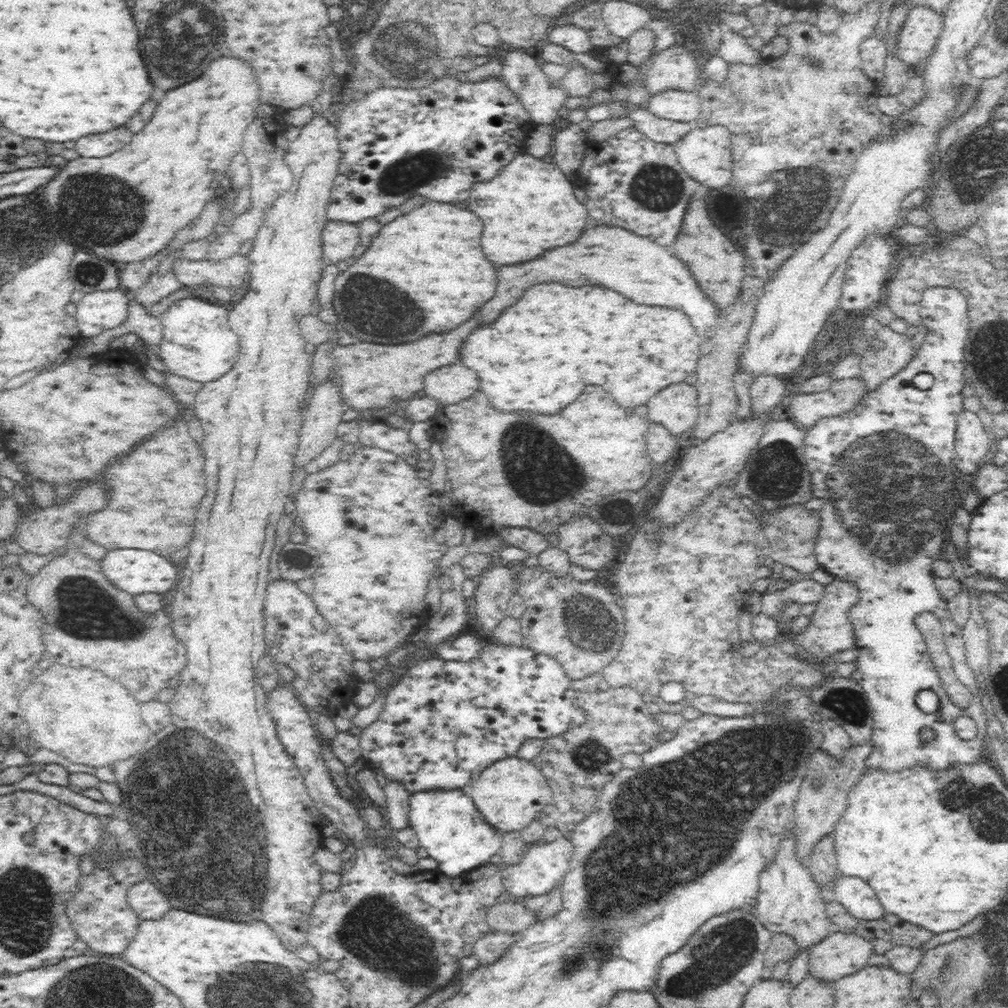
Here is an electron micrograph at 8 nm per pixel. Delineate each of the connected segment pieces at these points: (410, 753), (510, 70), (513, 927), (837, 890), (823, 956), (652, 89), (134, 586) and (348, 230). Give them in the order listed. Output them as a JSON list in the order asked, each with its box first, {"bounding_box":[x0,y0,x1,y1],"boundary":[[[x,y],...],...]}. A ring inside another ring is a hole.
[{"bounding_box":[358,640,585,794],"boundary":[[[488,640],[483,646],[480,656],[466,662],[438,657],[415,661],[386,689],[382,714],[363,728],[358,737],[368,768],[382,770],[388,781],[399,782],[410,794],[424,790],[467,790],[487,766],[516,755],[528,738],[554,737],[584,724],[585,713],[577,701],[577,691],[572,689],[571,679],[560,663],[522,646],[496,645]],[[462,706],[470,718],[468,726],[464,720],[470,738],[448,738],[448,732],[456,732],[452,722],[462,718]]]},{"bounding_box":[500,49,567,125],"boundary":[[[521,49],[509,51],[506,57],[501,62],[502,70],[500,78],[509,90],[514,92],[514,95],[522,102],[522,105],[527,108],[532,121],[537,125],[555,124],[559,121],[558,111],[564,107],[564,101],[567,99],[567,93],[561,85],[552,86],[548,82],[548,77],[536,63],[533,56],[528,56]]]},{"bounding_box":[486,902,536,932],"boundary":[[[503,902],[487,910],[486,920],[492,931],[520,932],[532,926],[536,922],[536,916],[522,904]]]},{"bounding_box":[832,878,884,921],"boundary":[[[836,878],[832,881],[835,900],[860,921],[875,921],[884,916],[882,904],[878,902],[874,890],[860,878]]]},{"bounding_box":[808,932,874,983],"boundary":[[[854,932],[828,934],[809,953],[808,975],[833,983],[867,966],[874,946]]]},{"bounding_box":[641,45,702,96],"boundary":[[[673,45],[650,58],[641,69],[650,96],[663,91],[682,90],[693,92],[702,78],[689,49],[682,45]]]},{"bounding_box":[100,550,178,597],"boundary":[[[110,550],[100,561],[108,580],[132,597],[147,593],[166,596],[178,578],[176,568],[172,566],[172,562],[168,558],[162,558],[162,556],[148,552],[148,550]]]},{"bounding_box":[321,221,360,265],"boundary":[[[328,221],[321,237],[326,263],[336,265],[352,257],[359,240],[360,232],[357,224]]]}]

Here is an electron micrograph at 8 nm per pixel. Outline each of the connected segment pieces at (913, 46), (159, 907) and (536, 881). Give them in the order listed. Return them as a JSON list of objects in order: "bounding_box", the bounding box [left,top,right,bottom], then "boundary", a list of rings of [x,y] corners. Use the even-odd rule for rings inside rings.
[{"bounding_box":[895,5,943,65],"boundary":[[[924,5],[910,8],[897,34],[895,54],[902,62],[916,65],[922,59],[928,59],[943,29],[943,14]]]},{"bounding_box":[127,880,170,920],"boundary":[[[148,880],[132,885],[127,892],[127,901],[142,920],[162,918],[170,910],[166,896]]]},{"bounding_box":[502,837,572,896],"boundary":[[[560,837],[552,842],[530,844],[526,850],[524,860],[514,866],[502,866],[502,882],[506,890],[514,896],[540,896],[552,890],[560,878],[568,872],[572,860],[572,842]]]}]

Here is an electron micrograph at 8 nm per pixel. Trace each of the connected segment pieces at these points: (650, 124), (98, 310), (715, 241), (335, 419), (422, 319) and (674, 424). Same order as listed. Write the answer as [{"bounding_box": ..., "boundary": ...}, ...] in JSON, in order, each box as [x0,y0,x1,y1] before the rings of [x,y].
[{"bounding_box":[626,107,691,144],"boundary":[[[644,107],[634,108],[626,116],[634,121],[634,128],[637,131],[654,142],[674,144],[691,131],[690,124],[660,119]]]},{"bounding_box":[74,288,130,338],"boundary":[[[122,288],[86,293],[77,302],[74,315],[80,338],[92,338],[104,330],[118,328],[127,318],[130,298]]]},{"bounding_box":[674,198,749,310],"boundary":[[[692,198],[689,202],[674,248],[676,248],[678,258],[682,258],[682,262],[686,262],[686,266],[690,266],[702,292],[706,292],[710,296],[710,300],[716,302],[716,306],[720,310],[724,310],[726,306],[731,306],[736,302],[738,293],[741,292],[744,267],[749,262],[744,254],[736,250],[734,244],[730,242],[730,238],[726,234],[722,234],[720,228],[714,226],[704,200]]]},{"bounding_box":[296,380,350,466],"boundary":[[[328,380],[312,388],[310,404],[304,412],[300,428],[300,450],[296,452],[296,466],[304,466],[326,450],[337,437],[338,425],[350,407],[340,397],[338,380]]]},{"bounding_box":[335,204,496,344],"boundary":[[[424,204],[386,224],[372,246],[335,278],[336,290],[344,292],[352,322],[362,330],[366,324],[374,326],[374,330],[370,330],[370,342],[386,344],[414,342],[414,338],[422,338],[422,334],[454,330],[462,322],[474,318],[474,312],[496,292],[496,268],[486,260],[480,248],[480,236],[482,220],[470,210],[460,210],[454,204]]]},{"bounding_box":[648,382,696,436],"boundary":[[[686,382],[666,386],[648,402],[650,420],[666,426],[676,436],[694,426],[692,410],[696,412],[696,388]]]}]

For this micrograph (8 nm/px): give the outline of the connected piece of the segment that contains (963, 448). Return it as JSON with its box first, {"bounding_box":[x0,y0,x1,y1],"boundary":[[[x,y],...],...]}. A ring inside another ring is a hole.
{"bounding_box":[954,409,996,474],"boundary":[[[964,409],[957,420],[954,464],[960,472],[972,474],[977,471],[980,460],[990,459],[996,443],[976,413]]]}

